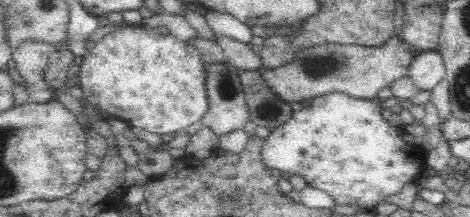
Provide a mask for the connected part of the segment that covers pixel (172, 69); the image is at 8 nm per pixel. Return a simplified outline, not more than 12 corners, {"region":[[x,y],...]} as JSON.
{"region":[[127,26],[83,55],[85,100],[153,134],[209,109],[190,42]]}

